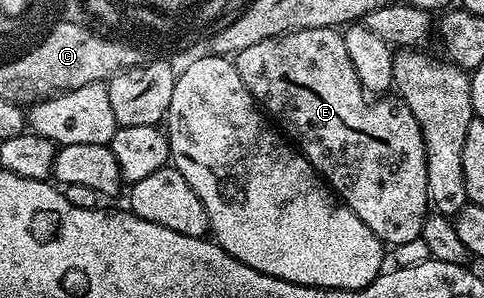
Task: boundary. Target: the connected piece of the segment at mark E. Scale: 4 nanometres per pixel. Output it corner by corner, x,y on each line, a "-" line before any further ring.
303,27
300,31
286,31
242,49
234,62
257,104
279,124
283,134
311,161
317,175
343,203
370,225
381,243
395,245
420,239
424,217
430,211
422,129
414,113
399,98
369,98
358,81
350,53
346,53
343,34
337,28

